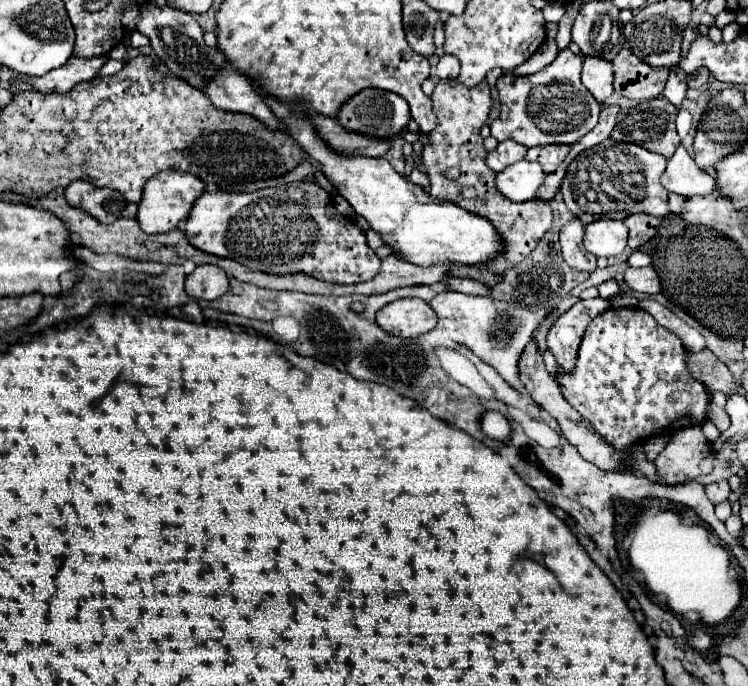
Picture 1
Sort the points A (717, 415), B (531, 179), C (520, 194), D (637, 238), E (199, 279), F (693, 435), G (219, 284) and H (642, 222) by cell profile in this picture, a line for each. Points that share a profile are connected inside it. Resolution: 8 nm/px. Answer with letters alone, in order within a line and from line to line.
A
B C
D H
E G
F

